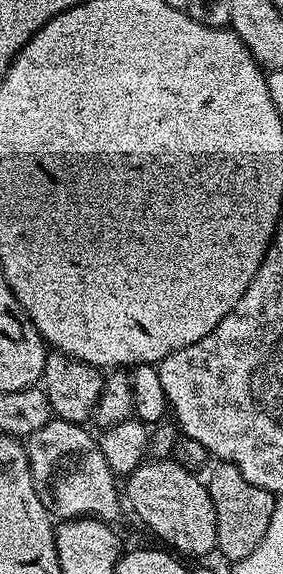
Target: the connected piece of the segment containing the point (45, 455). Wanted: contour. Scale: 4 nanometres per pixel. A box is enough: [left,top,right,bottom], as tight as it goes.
[25,418,121,522]

